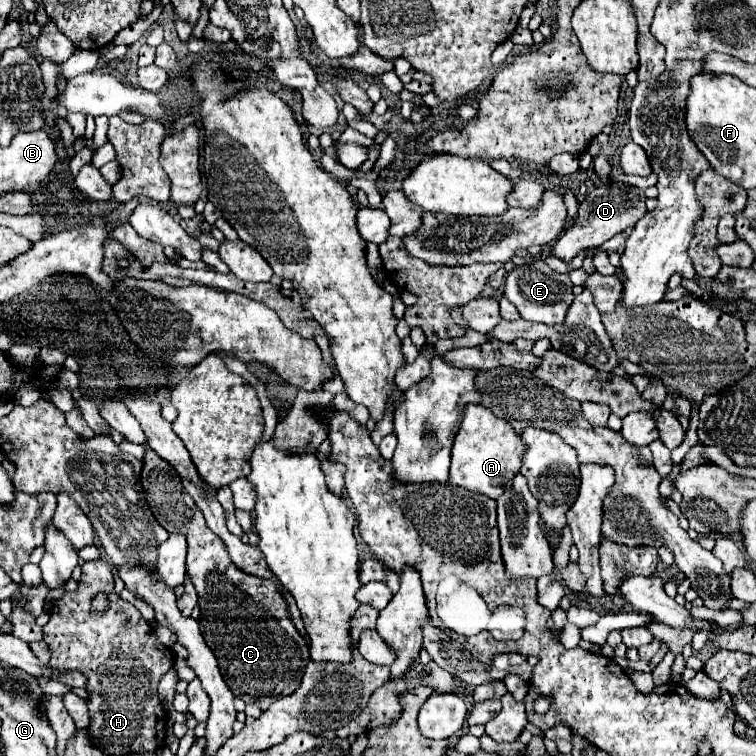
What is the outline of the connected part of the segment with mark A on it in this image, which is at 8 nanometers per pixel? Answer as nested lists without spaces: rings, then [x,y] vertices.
[[[466,405],[460,431],[452,447],[452,465],[448,483],[470,489],[474,493],[482,493],[490,499],[498,499],[510,485],[510,481],[518,475],[524,453],[526,443],[508,421],[498,419],[490,409],[482,405]]]

